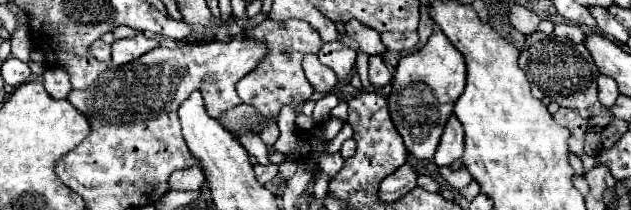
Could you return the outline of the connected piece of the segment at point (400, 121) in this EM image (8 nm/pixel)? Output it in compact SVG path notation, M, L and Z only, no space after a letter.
M443 32L429 36L427 44L399 60L393 76L393 92L389 96L389 108L395 106L399 114L391 114L395 128L399 130L409 154L419 160L433 160L443 126L453 112L455 100L465 90L465 60L463 54L445 38Z

